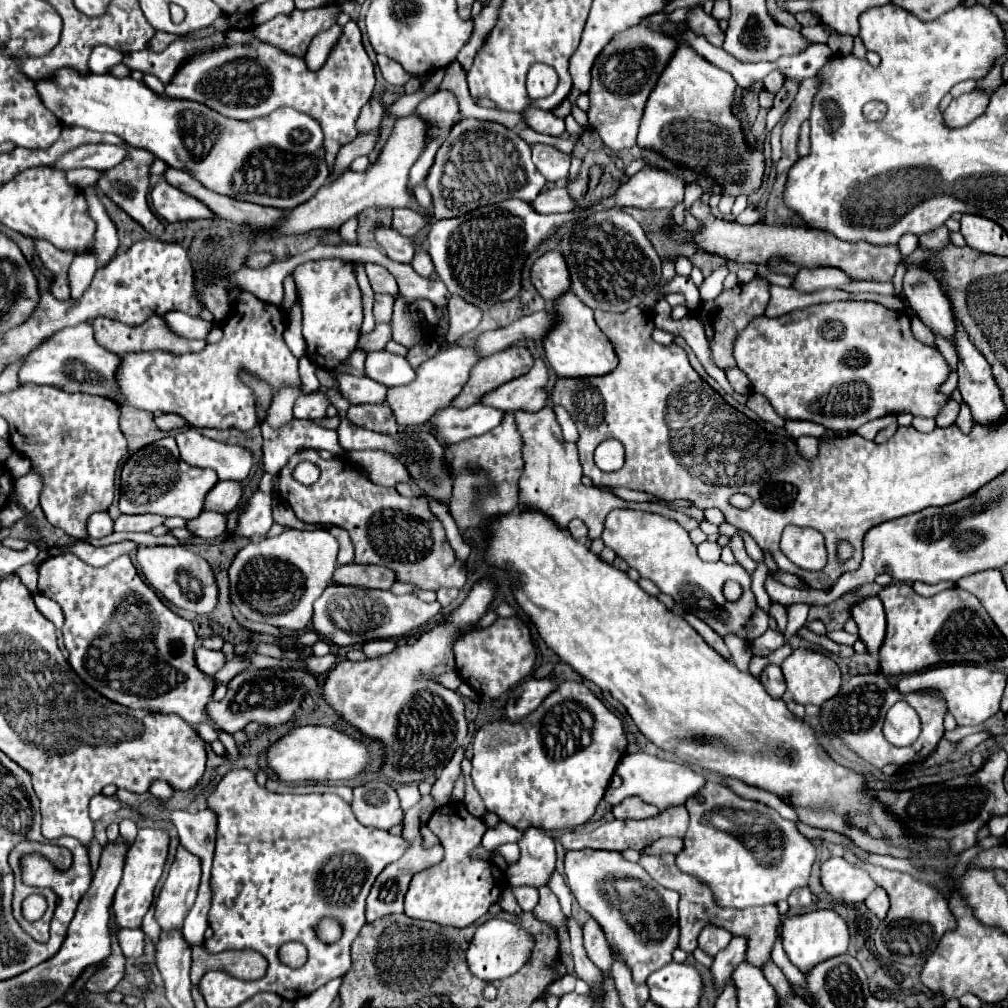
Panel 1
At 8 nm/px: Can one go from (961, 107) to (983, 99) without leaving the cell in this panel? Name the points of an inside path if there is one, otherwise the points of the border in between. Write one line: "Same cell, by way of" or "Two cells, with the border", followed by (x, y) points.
Same cell, by way of (966, 101)

